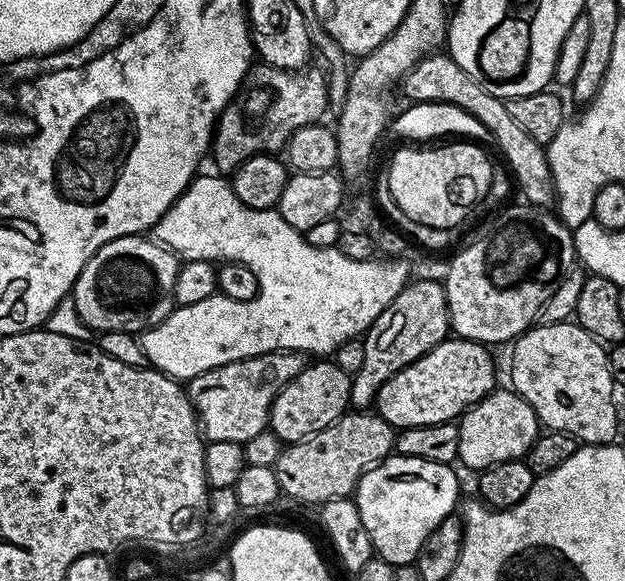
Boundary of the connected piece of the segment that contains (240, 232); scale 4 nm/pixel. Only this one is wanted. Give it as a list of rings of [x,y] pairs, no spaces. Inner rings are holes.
[[[197,174],[184,192],[177,197],[174,205],[170,205],[170,209],[166,209],[164,216],[156,222],[154,228],[154,238],[157,243],[162,243],[170,248],[177,257],[187,261],[192,259],[207,259],[211,261],[223,261],[224,263],[241,263],[250,269],[250,273],[254,273],[254,277],[258,277],[258,285],[260,291],[250,301],[242,301],[235,304],[231,309],[233,311],[215,311],[212,305],[190,306],[179,309],[173,309],[166,318],[158,325],[148,328],[139,336],[138,342],[144,351],[144,358],[155,370],[161,371],[164,375],[169,375],[171,379],[177,381],[187,381],[198,377],[202,373],[206,373],[210,369],[218,369],[227,363],[233,363],[239,359],[249,359],[250,357],[258,357],[262,353],[270,353],[271,351],[303,351],[308,357],[328,357],[335,352],[338,345],[342,345],[348,339],[355,339],[363,336],[368,328],[378,316],[384,312],[390,305],[390,301],[394,301],[394,297],[409,282],[408,267],[400,259],[380,259],[381,257],[373,257],[366,261],[350,261],[350,257],[346,257],[337,247],[327,247],[326,249],[318,249],[314,245],[310,245],[298,229],[294,229],[290,225],[286,225],[286,221],[280,216],[279,210],[263,211],[262,209],[250,209],[250,205],[242,205],[242,201],[238,201],[236,194],[232,192],[231,182],[227,178],[221,177],[219,174],[212,175]]]

